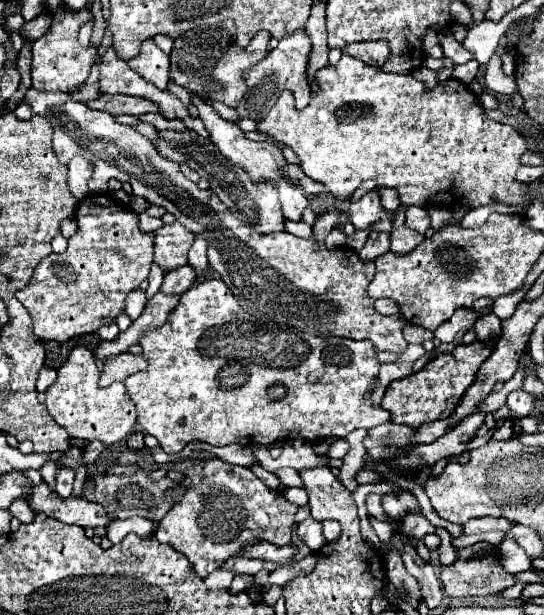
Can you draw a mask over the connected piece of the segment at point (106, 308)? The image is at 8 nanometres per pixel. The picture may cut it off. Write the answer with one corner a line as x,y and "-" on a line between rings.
86,195
78,203
76,211
78,231
68,239
68,249
64,253
50,253
36,267
26,289
16,291
16,299
28,309
34,321
34,333
42,341
68,341
76,335
96,333
102,325
116,323
116,317
124,313
124,299
130,291
148,279
150,265
154,261
154,233
140,229
138,215
128,207
118,205
108,195

